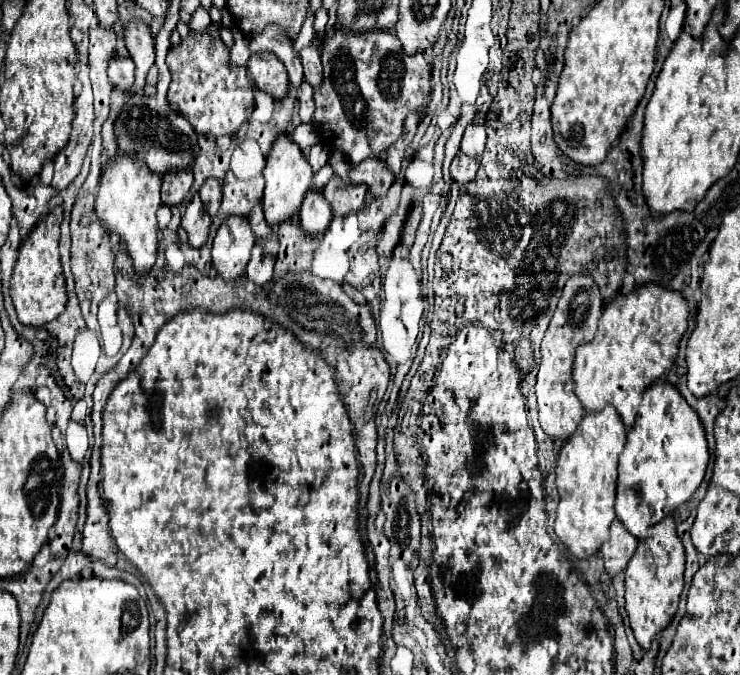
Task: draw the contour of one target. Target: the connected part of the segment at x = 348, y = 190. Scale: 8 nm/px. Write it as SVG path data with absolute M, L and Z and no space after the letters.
M332 177L326 187L322 189L324 197L330 201L334 215L344 217L350 211L358 211L364 205L364 197L366 197L368 187L364 183L352 183L352 181L344 181L340 177Z

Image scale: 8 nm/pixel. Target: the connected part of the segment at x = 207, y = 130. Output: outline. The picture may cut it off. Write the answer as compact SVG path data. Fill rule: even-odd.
M210 23L208 33L192 33L192 37L180 39L178 45L170 47L166 65L172 75L168 89L170 105L206 137L218 139L222 135L234 135L252 115L254 85L248 79L246 67L230 63L230 51L220 39L220 25Z

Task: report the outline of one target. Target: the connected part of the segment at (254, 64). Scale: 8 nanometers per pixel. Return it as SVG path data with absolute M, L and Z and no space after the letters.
M264 51L264 53L254 53L248 61L248 71L250 77L254 79L254 85L274 99L280 99L288 91L288 73L282 61L274 57L274 53Z

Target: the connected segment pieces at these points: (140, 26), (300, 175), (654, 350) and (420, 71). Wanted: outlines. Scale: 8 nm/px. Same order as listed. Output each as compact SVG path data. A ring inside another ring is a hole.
M132 19L124 27L124 43L130 53L130 57L136 63L136 81L134 87L130 87L128 93L144 89L144 79L154 65L156 59L156 49L154 49L154 37L150 27L142 19Z
M286 133L276 137L276 141L266 157L264 179L266 179L266 189L264 189L264 197L262 197L262 207L264 207L266 221L272 225L280 225L282 221L294 219L294 215L298 213L298 209L302 205L306 189L312 181L312 169L310 169L310 163L306 161L306 157L302 155L300 147Z
M660 285L636 287L628 295L618 293L604 307L594 341L580 345L574 359L574 391L584 411L602 411L606 405L614 405L624 425L632 427L646 389L674 365L680 339L688 329L686 319L686 299Z
M336 29L320 45L320 57L324 65L324 77L318 89L314 89L314 125L318 125L324 139L330 139L334 150L342 151L350 165L358 165L366 157L380 157L400 135L406 113L410 109L422 109L430 95L430 65L422 53L408 55L392 31L372 29L368 33L354 33L346 29Z

